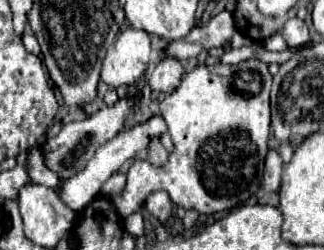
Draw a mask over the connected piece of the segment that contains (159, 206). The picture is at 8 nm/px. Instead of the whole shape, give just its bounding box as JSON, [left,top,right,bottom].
[142,190,172,222]

